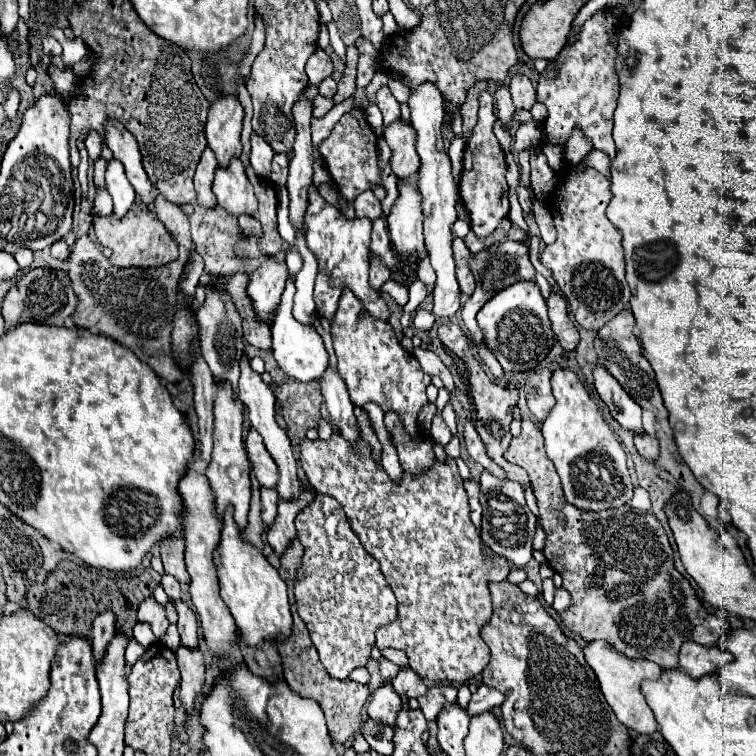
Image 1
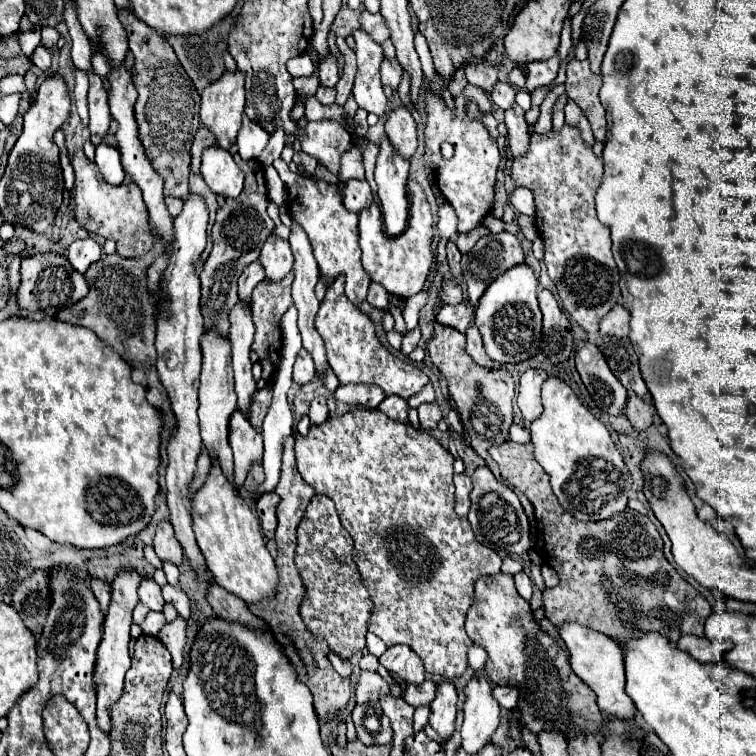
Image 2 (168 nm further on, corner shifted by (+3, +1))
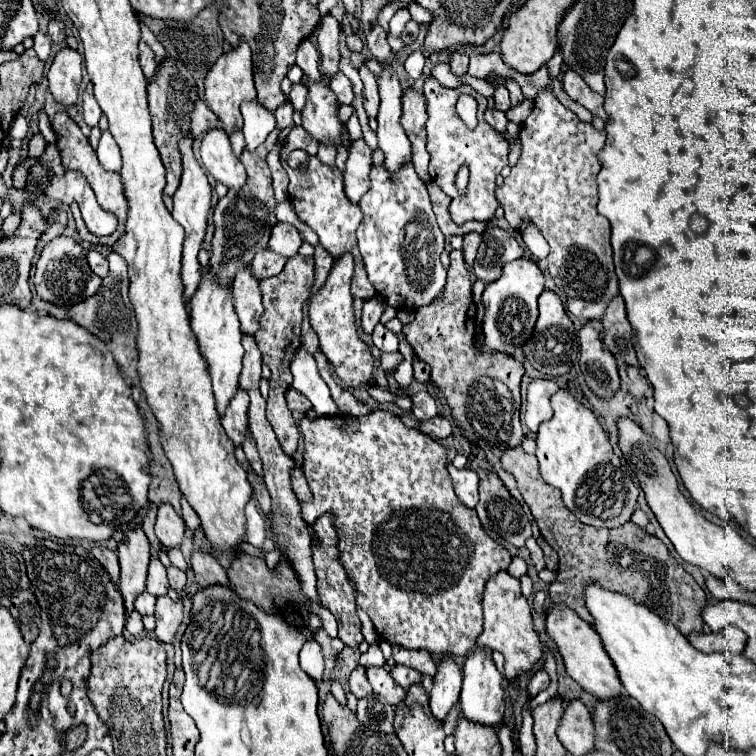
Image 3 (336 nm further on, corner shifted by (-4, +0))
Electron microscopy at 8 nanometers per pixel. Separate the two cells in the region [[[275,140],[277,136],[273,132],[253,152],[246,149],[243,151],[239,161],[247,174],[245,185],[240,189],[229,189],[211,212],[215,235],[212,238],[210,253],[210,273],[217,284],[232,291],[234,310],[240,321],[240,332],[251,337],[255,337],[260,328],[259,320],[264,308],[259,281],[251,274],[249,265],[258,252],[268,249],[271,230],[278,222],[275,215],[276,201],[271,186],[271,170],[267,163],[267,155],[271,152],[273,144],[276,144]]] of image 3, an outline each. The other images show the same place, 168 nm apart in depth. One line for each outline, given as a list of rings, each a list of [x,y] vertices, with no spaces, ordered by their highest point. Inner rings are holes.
[[[273,132],[253,152],[246,149],[243,151],[239,161],[247,174],[245,185],[240,189],[229,189],[211,212],[215,235],[212,238],[209,267],[213,279],[223,288],[231,288],[239,269],[251,265],[258,252],[268,249],[271,230],[278,222],[275,215],[276,201],[271,186],[271,170],[267,163],[267,155],[271,152],[273,144],[276,144],[275,140],[277,136]]]
[[[250,267],[239,269],[232,281],[233,306],[240,321],[242,335],[255,337],[260,328],[259,320],[264,312],[259,281],[251,274]]]

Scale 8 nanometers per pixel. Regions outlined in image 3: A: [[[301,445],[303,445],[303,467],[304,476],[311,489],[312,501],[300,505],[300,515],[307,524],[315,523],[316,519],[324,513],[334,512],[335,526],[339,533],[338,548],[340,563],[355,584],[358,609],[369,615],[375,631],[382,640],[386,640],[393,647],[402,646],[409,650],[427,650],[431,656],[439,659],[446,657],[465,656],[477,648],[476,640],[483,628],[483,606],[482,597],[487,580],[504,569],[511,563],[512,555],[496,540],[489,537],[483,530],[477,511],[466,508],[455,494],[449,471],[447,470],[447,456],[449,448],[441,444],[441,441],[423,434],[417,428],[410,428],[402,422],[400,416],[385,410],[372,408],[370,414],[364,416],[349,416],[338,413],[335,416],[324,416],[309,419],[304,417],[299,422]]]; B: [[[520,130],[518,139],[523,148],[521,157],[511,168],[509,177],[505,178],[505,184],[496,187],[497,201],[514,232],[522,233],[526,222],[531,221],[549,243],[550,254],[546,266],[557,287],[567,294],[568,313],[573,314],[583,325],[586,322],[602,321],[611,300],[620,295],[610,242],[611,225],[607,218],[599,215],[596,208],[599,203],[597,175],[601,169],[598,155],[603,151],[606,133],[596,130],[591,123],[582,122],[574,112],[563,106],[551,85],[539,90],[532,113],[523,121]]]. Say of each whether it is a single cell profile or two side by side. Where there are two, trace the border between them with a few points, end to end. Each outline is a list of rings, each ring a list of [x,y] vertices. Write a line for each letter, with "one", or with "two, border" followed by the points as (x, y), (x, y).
A: one
B: one

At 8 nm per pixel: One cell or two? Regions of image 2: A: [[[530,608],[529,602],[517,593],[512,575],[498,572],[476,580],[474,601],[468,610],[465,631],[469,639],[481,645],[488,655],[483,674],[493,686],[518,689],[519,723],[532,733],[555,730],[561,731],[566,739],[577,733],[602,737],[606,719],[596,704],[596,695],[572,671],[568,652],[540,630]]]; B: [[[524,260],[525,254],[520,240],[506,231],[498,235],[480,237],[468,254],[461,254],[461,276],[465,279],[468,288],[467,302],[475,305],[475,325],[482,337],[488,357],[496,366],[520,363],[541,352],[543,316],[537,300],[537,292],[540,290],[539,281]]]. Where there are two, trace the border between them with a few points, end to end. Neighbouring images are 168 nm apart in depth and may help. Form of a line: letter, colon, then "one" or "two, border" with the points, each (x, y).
A: one
B: two, border (524, 263), (522, 262), (504, 270), (483, 291), (475, 306)

